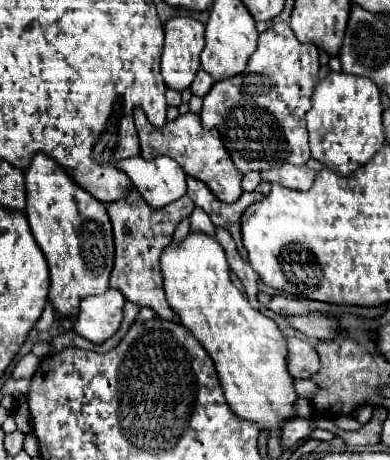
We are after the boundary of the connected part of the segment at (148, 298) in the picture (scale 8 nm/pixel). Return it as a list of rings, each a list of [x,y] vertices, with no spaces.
[[[132,189],[128,199],[110,203],[106,209],[108,209],[108,217],[112,221],[114,245],[116,245],[116,259],[114,259],[114,269],[112,269],[112,277],[110,277],[110,287],[120,289],[128,301],[132,301],[140,307],[154,309],[160,319],[176,321],[176,313],[172,313],[172,309],[166,301],[166,295],[164,295],[160,255],[162,255],[162,249],[172,241],[176,225],[182,219],[190,217],[194,203],[190,201],[188,195],[184,195],[178,201],[154,211],[146,205],[146,201],[142,201],[140,193],[136,189]]]

